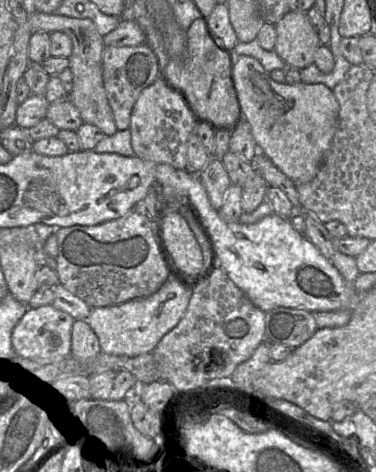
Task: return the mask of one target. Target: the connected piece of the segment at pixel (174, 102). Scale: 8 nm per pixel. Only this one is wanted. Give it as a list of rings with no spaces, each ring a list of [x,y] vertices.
[[[160,76],[146,87],[135,102],[129,130],[134,155],[155,163],[166,163],[178,169],[187,164],[187,141],[196,125],[181,97]]]

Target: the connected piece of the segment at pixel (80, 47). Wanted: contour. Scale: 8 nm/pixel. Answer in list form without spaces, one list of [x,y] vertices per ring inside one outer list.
[[[38,11],[29,15],[28,23],[31,35],[36,32],[60,31],[71,38],[73,51],[69,57],[69,68],[73,73],[73,89],[69,94],[69,99],[79,110],[83,123],[98,127],[106,136],[114,135],[118,129],[103,82],[102,55],[105,44],[95,23],[91,19],[71,18]]]

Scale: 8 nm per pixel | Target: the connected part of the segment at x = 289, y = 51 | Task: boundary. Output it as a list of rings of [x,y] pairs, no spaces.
[[[289,12],[275,24],[274,51],[290,68],[302,69],[313,64],[315,50],[319,47],[318,31],[310,23],[307,13]]]

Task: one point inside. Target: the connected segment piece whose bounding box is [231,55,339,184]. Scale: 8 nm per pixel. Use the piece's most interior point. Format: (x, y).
(293, 125)

